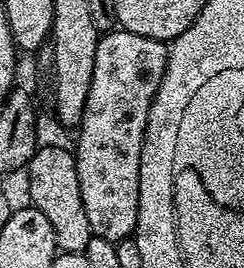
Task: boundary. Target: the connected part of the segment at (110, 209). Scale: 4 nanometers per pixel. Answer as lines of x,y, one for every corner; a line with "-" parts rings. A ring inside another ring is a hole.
116,29
100,34
97,57
93,61
93,81
89,81
89,97
85,97
85,113
77,128
79,144
73,147
77,165
77,181
81,185
81,201
85,201
85,214
89,216
92,236
117,244
134,236
139,220
139,170
145,129
153,97
165,77
168,44
161,39
141,37

